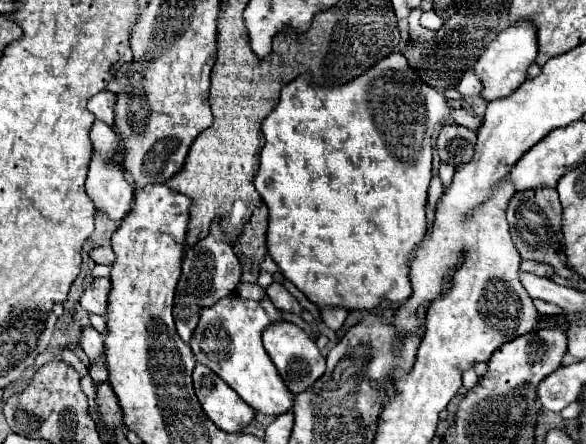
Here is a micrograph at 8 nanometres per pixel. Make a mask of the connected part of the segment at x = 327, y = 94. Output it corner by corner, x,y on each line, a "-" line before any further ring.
392,53
384,59
384,63
376,63
372,69
368,69
364,75
354,79
352,83
326,89
326,87
312,87
308,83
308,77
298,77
292,83
284,85
278,105
268,113
268,117
262,123
264,133
264,147
260,153
260,165
258,173
254,177
256,191
260,193
262,201
268,207
268,235
266,235
266,247
268,255
276,261
280,273
292,281
314,305
320,309
326,307
340,307
346,311
372,311
382,301
402,303
412,295
410,279
408,279
408,261
412,259
412,251
420,245
422,237
426,235
426,197
428,197
428,185
432,179
432,133
438,125
444,125
452,121
454,109
448,107
446,99
438,89
428,87
426,83
420,83
418,75
410,69
410,65
404,61
400,53

